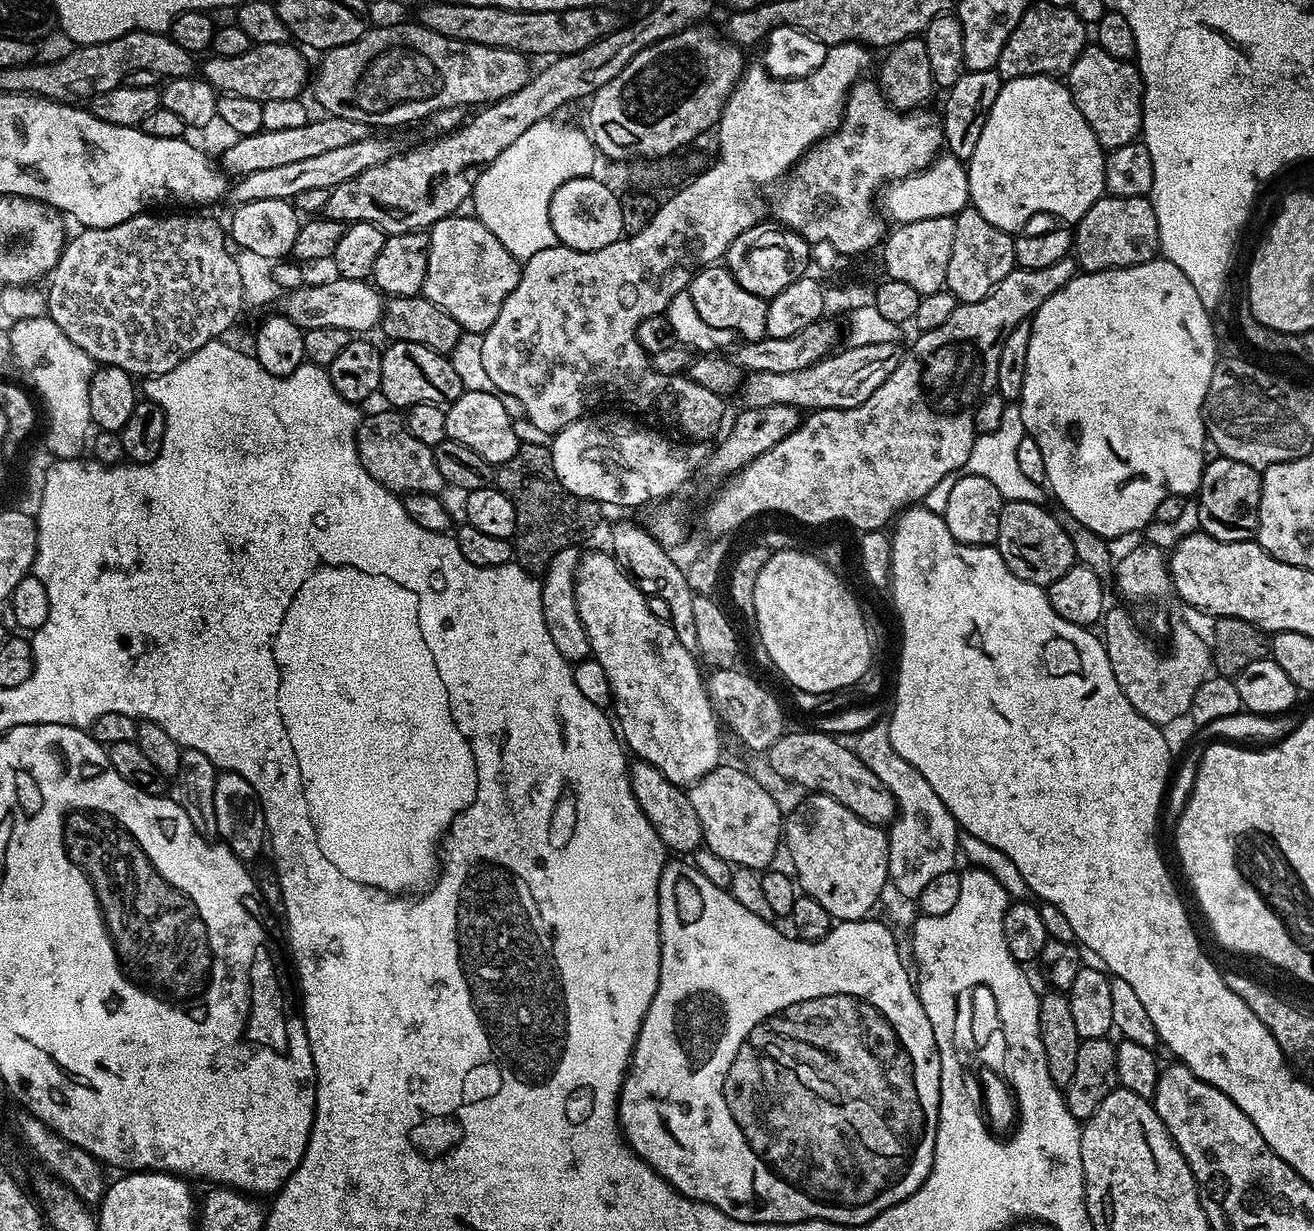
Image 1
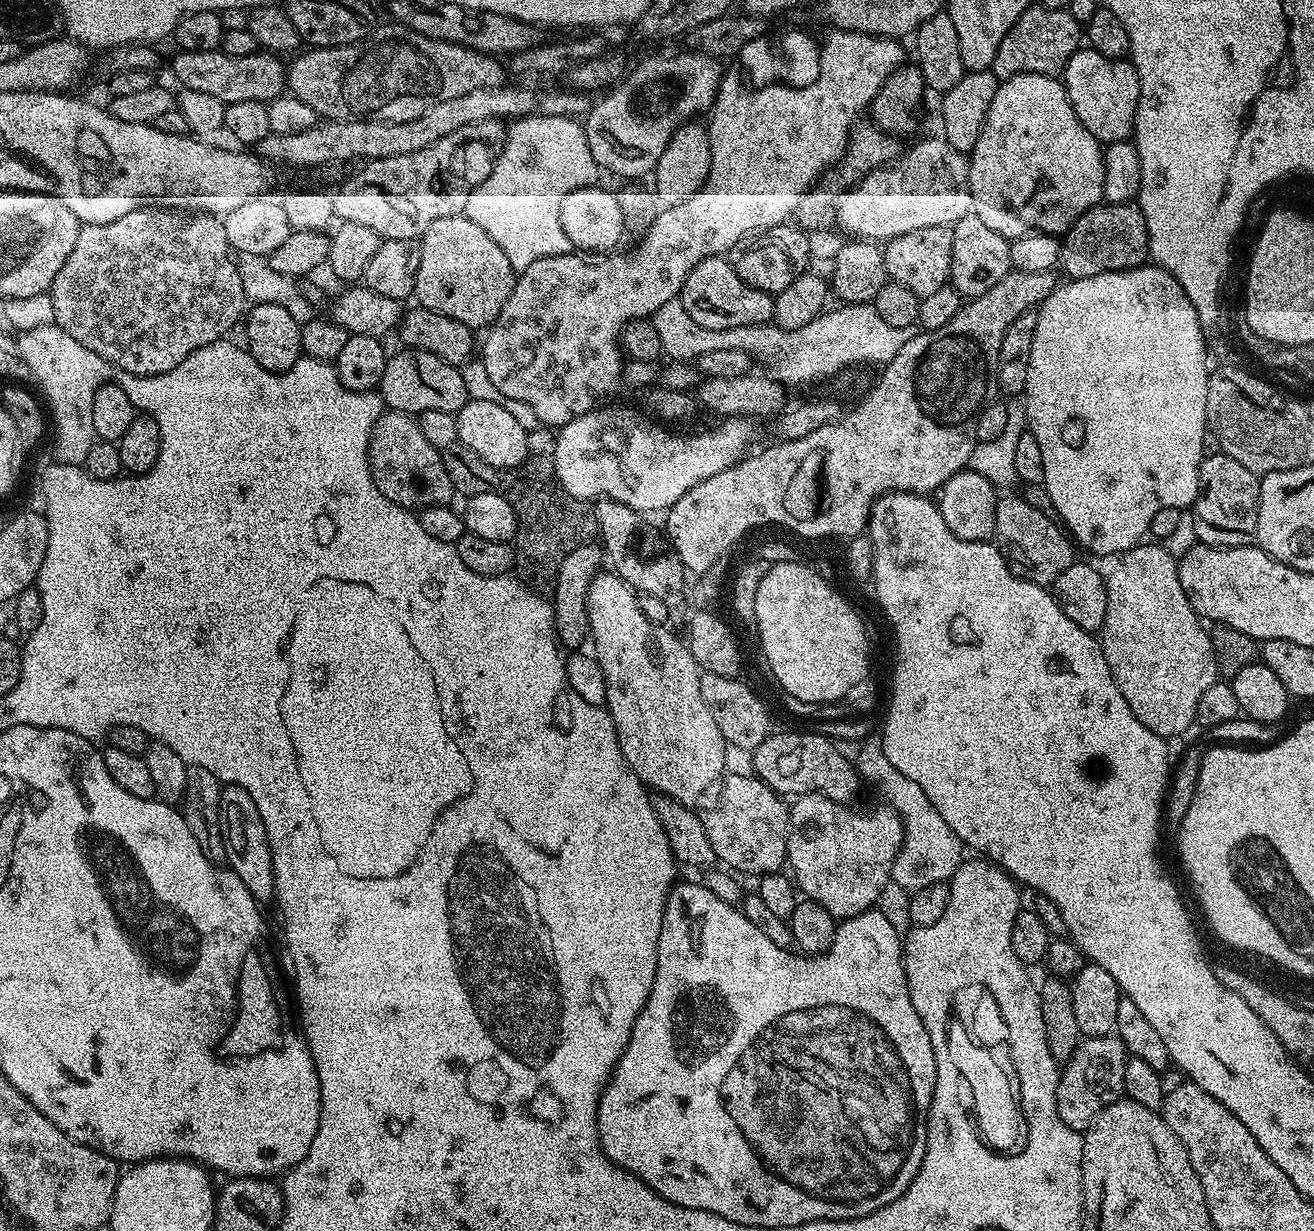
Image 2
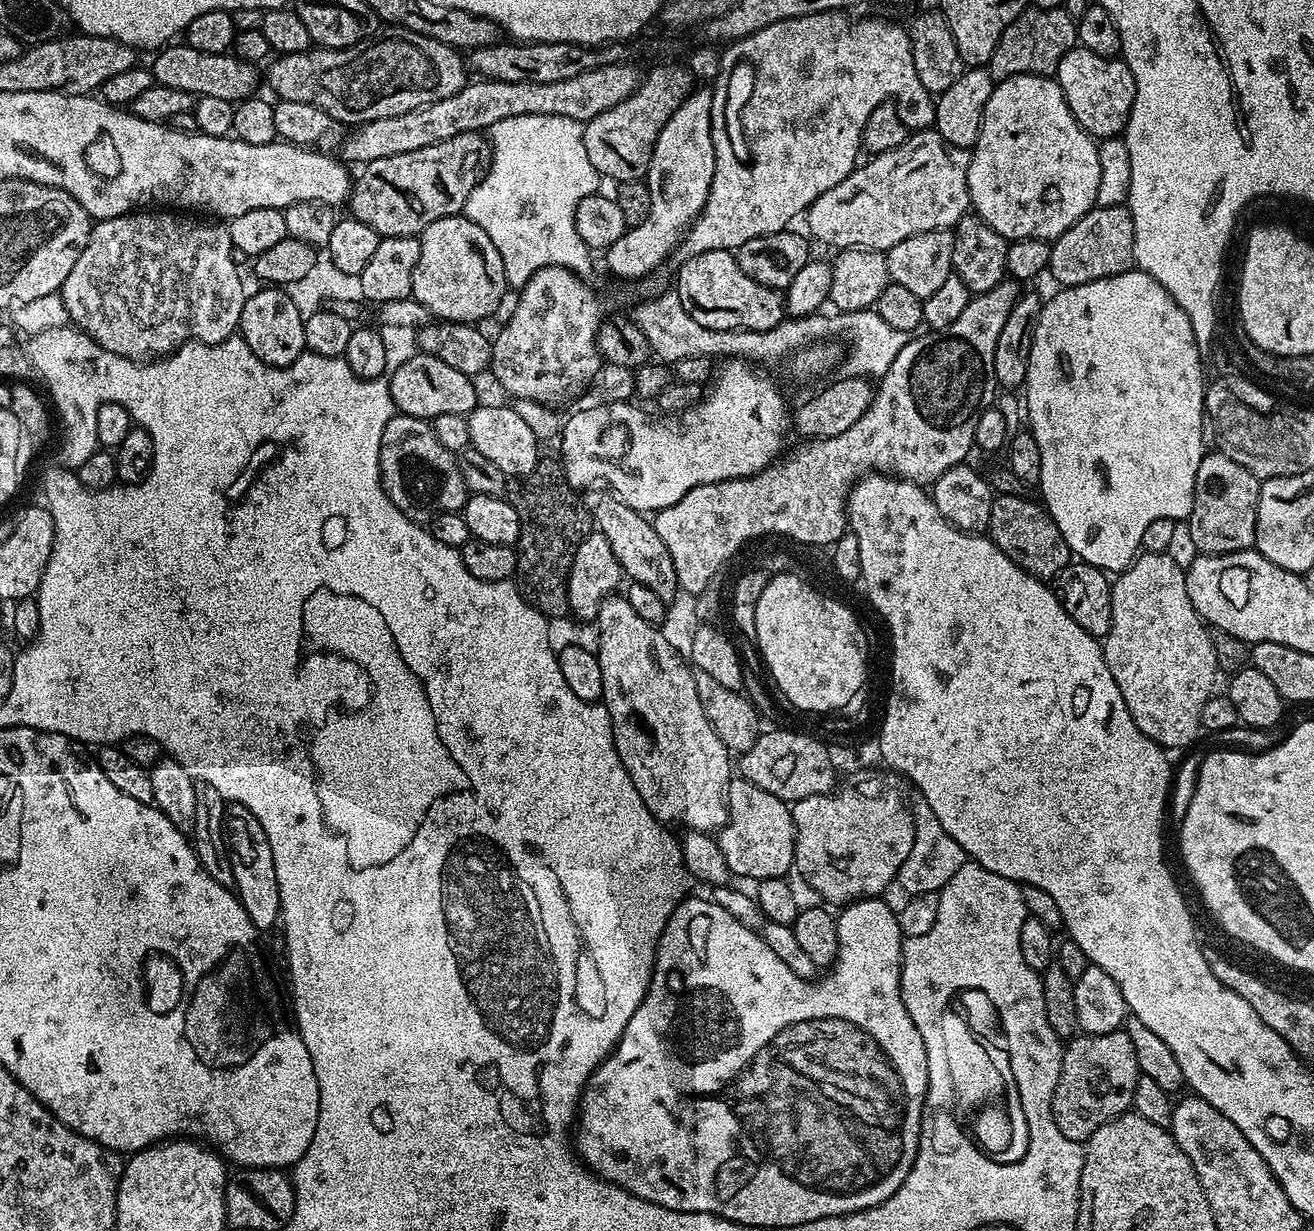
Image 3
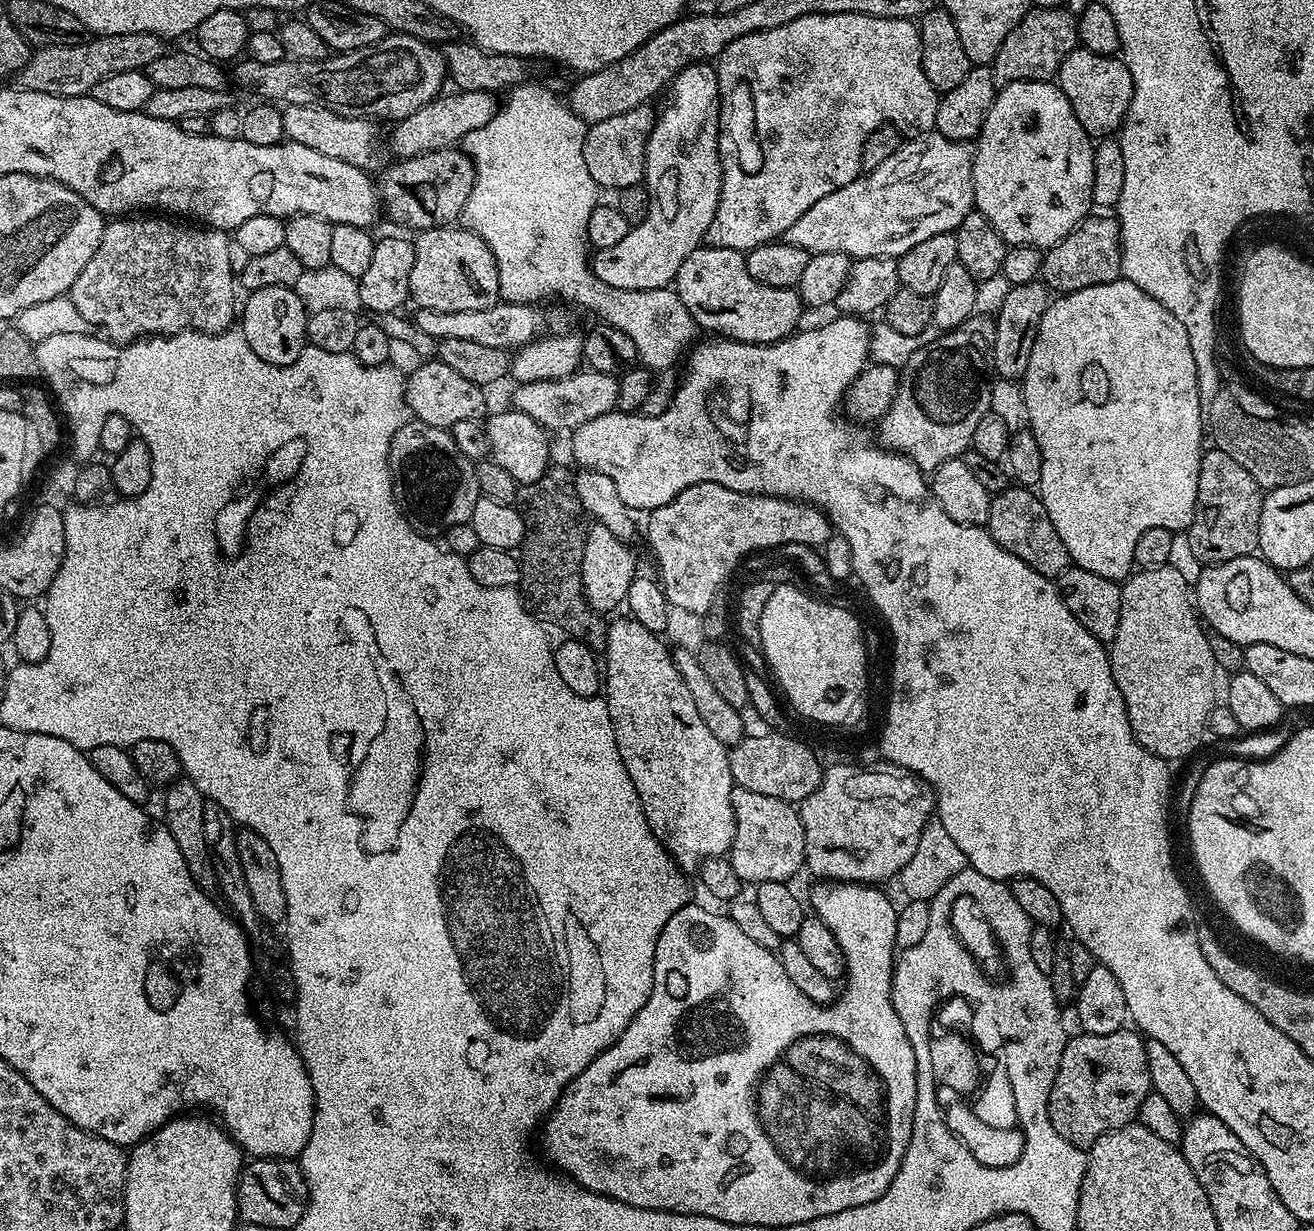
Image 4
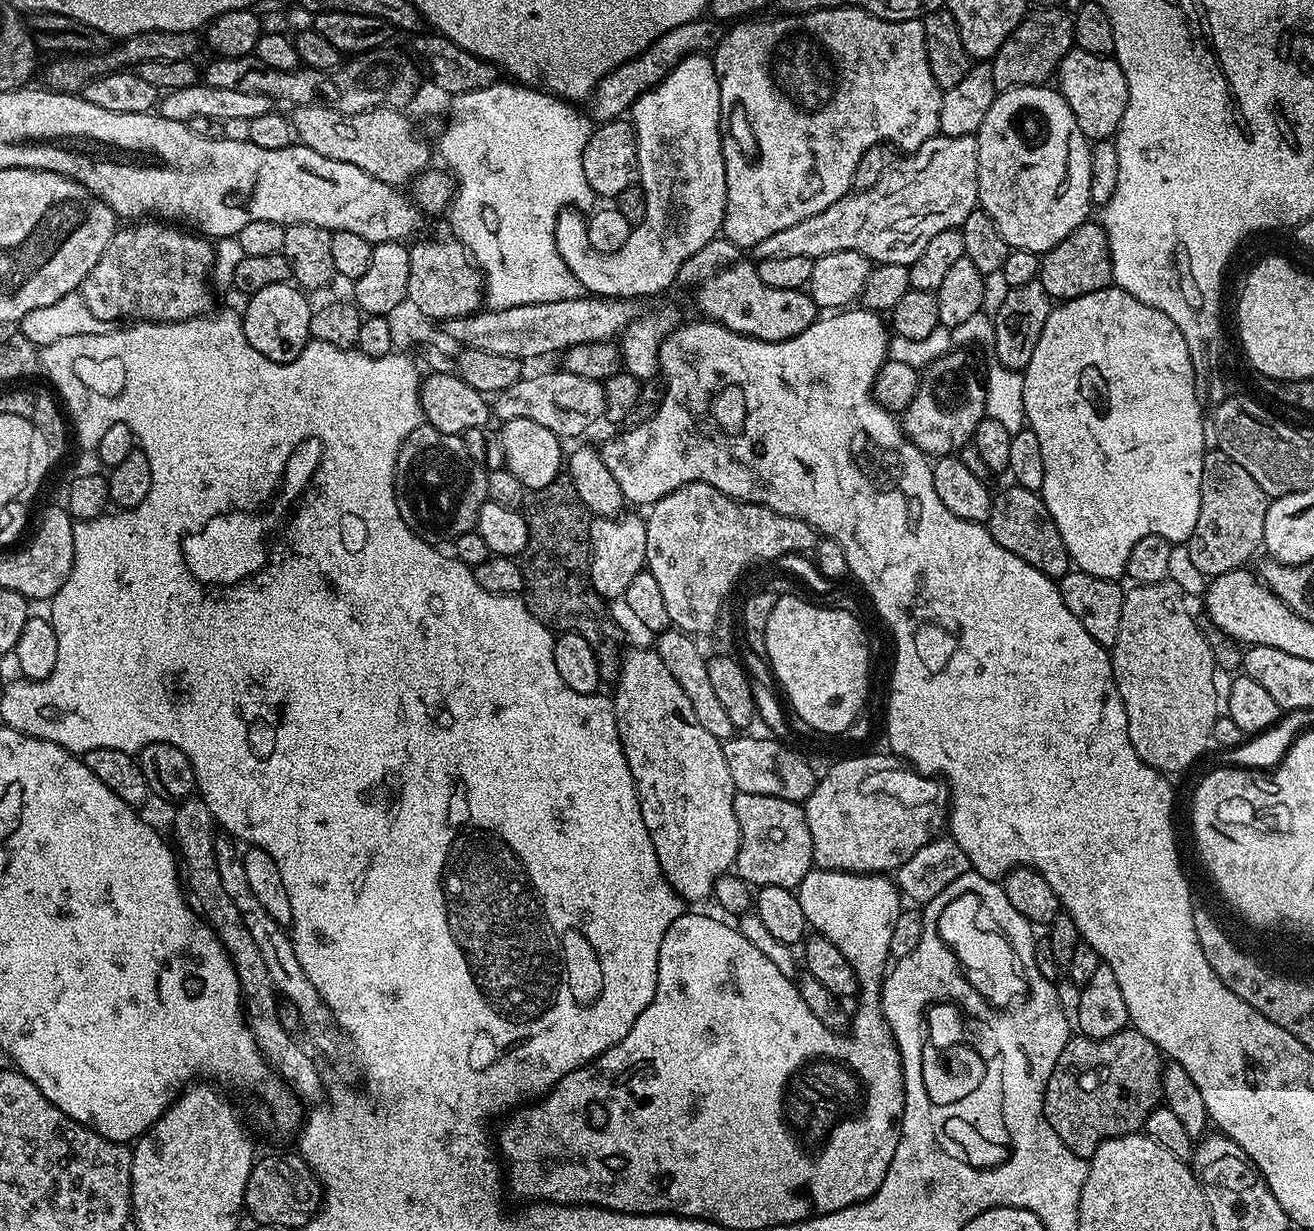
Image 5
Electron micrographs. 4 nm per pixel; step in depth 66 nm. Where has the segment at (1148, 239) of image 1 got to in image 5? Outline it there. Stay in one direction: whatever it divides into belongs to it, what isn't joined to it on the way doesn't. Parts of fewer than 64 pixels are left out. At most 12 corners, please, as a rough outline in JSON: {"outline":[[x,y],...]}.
{"outline":[[1099,223],[1078,226],[1040,256],[1053,301],[1112,284],[1110,246]]}

